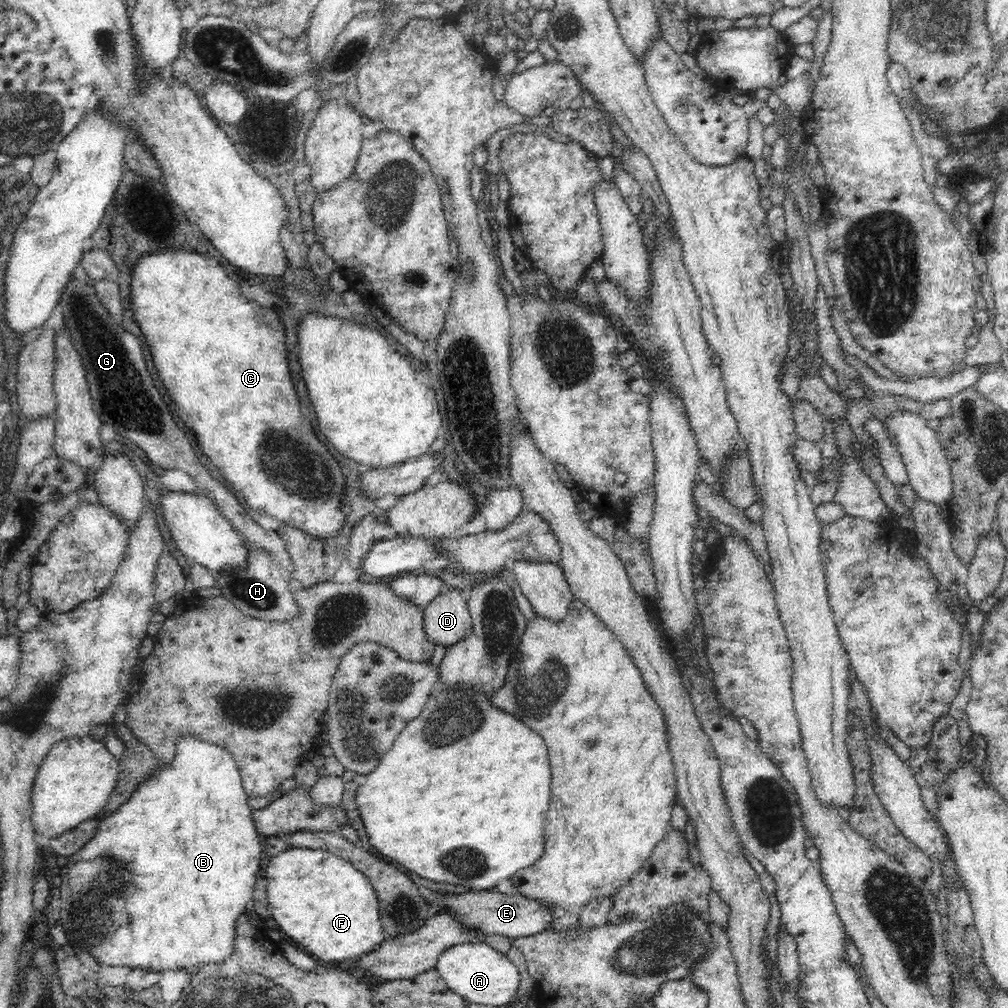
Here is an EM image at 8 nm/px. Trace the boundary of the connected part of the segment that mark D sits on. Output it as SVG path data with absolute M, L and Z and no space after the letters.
M449 588L446 594L438 595L428 607L424 607L426 639L437 646L450 647L467 638L473 626L466 596L460 589Z

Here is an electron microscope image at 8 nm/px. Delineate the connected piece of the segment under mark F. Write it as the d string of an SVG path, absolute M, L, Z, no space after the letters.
M291 847L281 851L276 856L272 857L266 867L266 892L268 901L268 910L271 912L271 917L276 920L279 926L279 932L284 938L290 940L294 945L299 947L302 951L311 955L315 959L319 959L321 963L338 963L343 960L352 960L352 958L359 959L363 954L368 954L374 947L377 947L385 940L386 936L382 930L382 919L380 918L380 905L378 904L378 897L376 891L372 887L369 878L357 869L350 861L334 854L333 852L324 849L311 849Z

